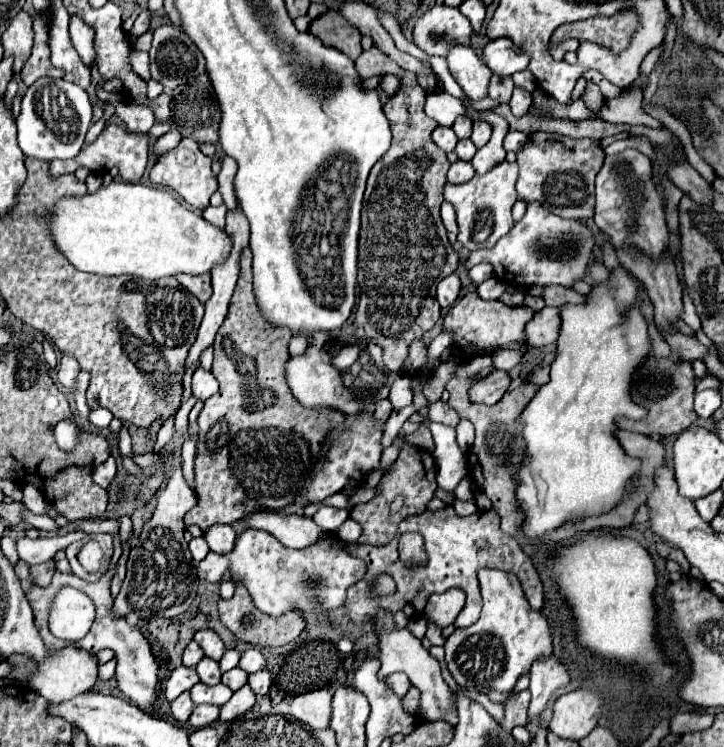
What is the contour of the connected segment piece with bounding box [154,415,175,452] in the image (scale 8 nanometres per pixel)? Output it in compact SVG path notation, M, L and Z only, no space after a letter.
M175 415L171 416L160 428L157 434L156 442L154 444L155 452L159 452L160 450L162 450L165 445L170 441L174 431L174 421Z

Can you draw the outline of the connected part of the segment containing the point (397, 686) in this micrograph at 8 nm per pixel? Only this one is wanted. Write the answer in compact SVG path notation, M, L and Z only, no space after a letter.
M400 672L390 674L388 682L390 682L390 686L392 686L394 692L408 692L408 688L410 688L410 680L404 674L400 674Z

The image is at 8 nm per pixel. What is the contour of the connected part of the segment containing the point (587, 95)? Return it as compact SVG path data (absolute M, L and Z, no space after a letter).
M588 84L588 88L586 88L586 92L584 92L582 98L584 98L584 102L588 104L588 108L590 108L592 112L598 112L598 110L604 106L604 102L606 102L596 84Z

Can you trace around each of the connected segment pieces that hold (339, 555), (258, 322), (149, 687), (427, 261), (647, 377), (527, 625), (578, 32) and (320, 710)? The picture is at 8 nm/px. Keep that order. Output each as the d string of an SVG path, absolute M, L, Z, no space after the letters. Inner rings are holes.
M246 530L238 540L236 546L230 554L214 554L210 552L202 562L198 562L198 578L206 580L206 582L222 582L224 578L230 578L232 582L244 582L244 586L248 588L252 602L258 610L270 614L270 616L278 616L284 614L286 610L306 610L306 612L314 612L320 616L326 616L334 610L340 610L344 606L346 600L346 590L356 584L358 580L362 580L366 574L366 564L358 558L350 558L350 554L344 550L344 544L332 536L328 540L318 542L318 546L310 546L306 550L290 550L286 546L282 546L272 534L264 532L264 530Z
M250 248L242 250L242 254L240 254L240 278L238 278L238 284L236 284L236 290L234 290L234 296L232 296L232 302L230 302L228 316L226 316L224 324L220 326L220 330L216 334L216 340L214 340L212 374L220 382L220 390L204 402L204 408L202 408L202 412L198 416L200 430L198 430L198 452L196 452L196 466L194 466L194 476L196 476L194 486L196 486L196 494L198 494L198 504L184 516L186 524L198 524L198 528L202 528L204 534L214 524L232 524L234 520L242 520L250 512L256 512L256 510L278 510L276 506L288 506L294 500L294 496L298 494L298 490L302 490L302 486L306 484L306 478L310 478L314 458L318 458L320 446L322 446L326 434L330 432L330 428L344 422L344 414L340 410L334 410L334 408L306 408L290 394L290 388L286 386L286 378L284 378L284 364L290 358L290 354L288 354L290 338L292 338L292 334L290 334L288 328L272 326L262 316L262 312L260 312L258 304L256 304L256 298L254 298L254 290L252 290L252 252L250 252ZM246 370L250 370L250 386L248 386L248 376L244 374Z
M106 518L106 520L82 520L80 526L78 526L78 530L82 530L82 532L106 532L106 534L110 534L110 536L114 538L114 554L112 554L112 560L110 560L110 568L106 570L106 574L104 574L98 582L92 582L92 584L90 584L90 582L84 582L84 580L78 580L74 574L62 574L62 572L56 570L56 574L52 576L50 586L46 586L46 588L30 586L30 590L26 592L26 598L28 598L28 602L30 602L30 606L32 606L34 614L36 614L36 626L38 626L38 630L40 630L44 642L46 642L46 648L56 650L56 648L68 646L70 642L62 642L60 638L54 638L54 636L50 634L50 630L48 630L50 598L54 598L54 594L56 594L62 586L74 586L74 588L82 590L88 598L92 598L92 602L94 602L94 606L96 606L96 622L92 624L90 632L88 632L82 640L78 640L76 644L72 642L72 646L78 646L78 648L82 648L92 655L95 655L98 650L104 648L114 650L114 652L116 652L116 682L118 682L118 690L120 690L126 698L130 698L136 706L140 706L142 710L148 712L150 706L152 706L154 700L156 700L156 694L154 694L156 684L158 684L156 660L154 660L154 656L152 656L152 652L150 652L150 646L148 646L148 642L146 642L146 638L142 636L140 630L132 628L126 620L114 620L114 618L110 618L110 614L108 614L108 608L110 608L110 602L112 602L112 596L110 596L108 586L110 586L112 576L114 576L118 558L120 558L120 554L122 554L122 544L120 544L120 538L118 538L118 520L114 520L114 518Z
M376 46L356 58L356 68L362 78L374 74L404 76L404 86L384 106L394 136L392 146L370 170L364 192L358 240L360 294L356 304L356 324L364 326L366 340L382 348L386 370L398 372L406 360L410 342L422 338L422 334L440 320L436 286L458 266L458 254L448 242L440 220L442 188L450 162L446 152L432 142L432 130L438 122L424 114L426 92L418 90L414 74L406 74L406 70L398 68L398 64Z
M648 354L644 364L634 372L632 376L632 388L630 396L632 402L646 408L648 414L642 420L628 420L628 418L616 418L616 426L620 430L638 432L638 434L680 434L686 430L692 422L698 420L698 416L692 410L694 404L694 392L696 392L696 378L692 372L692 364L686 360L674 360L674 358L656 358L654 354Z
M480 568L478 580L484 598L482 614L478 622L468 628L454 630L454 634L446 640L444 648L448 670L454 680L470 692L484 688L508 692L514 688L516 680L530 670L534 660L552 652L552 626L548 616L538 610L530 610L516 574L496 568ZM490 658L498 658L494 662L494 666L498 666L496 676L490 676Z
M622 10L618 16L596 16L588 18L582 22L574 24L564 24L554 32L552 46L566 40L566 38L576 38L576 40L590 40L598 42L600 46L610 46L610 50L618 52L626 42L630 42L630 34L634 34L634 26L638 24L638 14L632 10Z
M332 684L298 694L298 720L312 728L328 728L332 718L332 694Z

